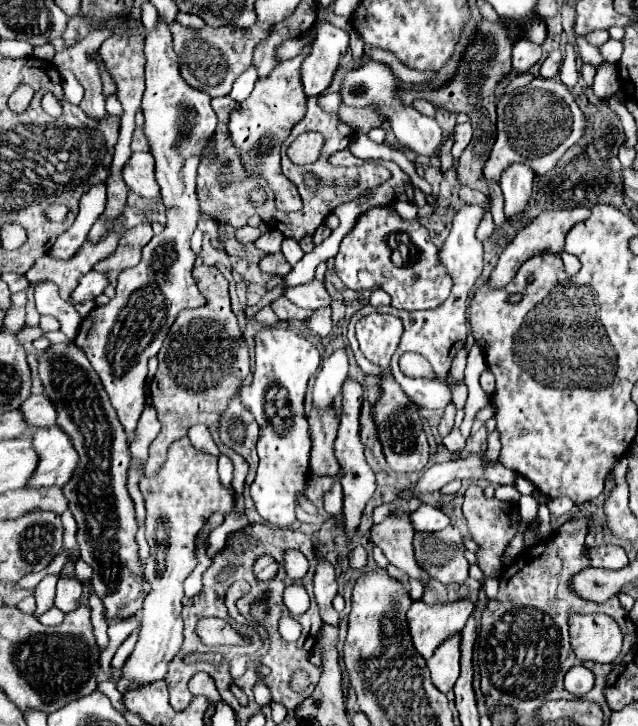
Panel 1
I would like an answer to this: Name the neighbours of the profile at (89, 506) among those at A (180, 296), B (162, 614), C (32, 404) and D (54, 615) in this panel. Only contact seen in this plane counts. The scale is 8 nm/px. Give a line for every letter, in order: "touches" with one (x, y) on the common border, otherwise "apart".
A: touches (103, 387)
B: touches (149, 590)
C: touches (53, 407)
D: apart

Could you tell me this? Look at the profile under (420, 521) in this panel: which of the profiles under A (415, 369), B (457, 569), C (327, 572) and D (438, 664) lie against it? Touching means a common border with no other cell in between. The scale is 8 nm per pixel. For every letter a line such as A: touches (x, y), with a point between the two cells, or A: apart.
A: apart
B: touches (434, 531)
C: apart
D: apart

